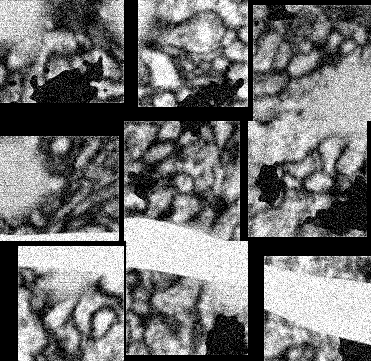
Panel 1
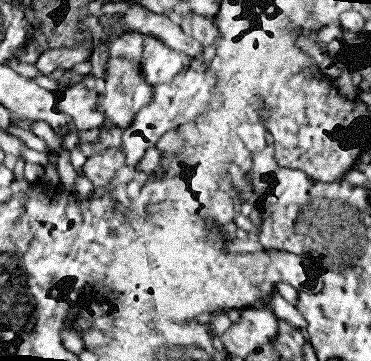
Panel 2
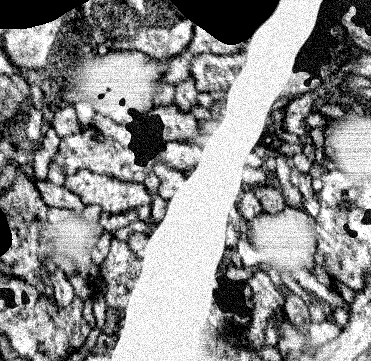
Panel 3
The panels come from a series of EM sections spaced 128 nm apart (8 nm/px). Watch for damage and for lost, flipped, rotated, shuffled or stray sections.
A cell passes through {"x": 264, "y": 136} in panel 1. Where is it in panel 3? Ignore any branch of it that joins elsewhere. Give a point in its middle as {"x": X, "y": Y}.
{"x": 113, "y": 196}

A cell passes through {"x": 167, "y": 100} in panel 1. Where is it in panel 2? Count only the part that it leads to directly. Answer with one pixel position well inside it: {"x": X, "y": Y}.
{"x": 252, "y": 134}

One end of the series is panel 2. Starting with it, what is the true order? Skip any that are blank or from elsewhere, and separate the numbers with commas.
2, 3, 1

